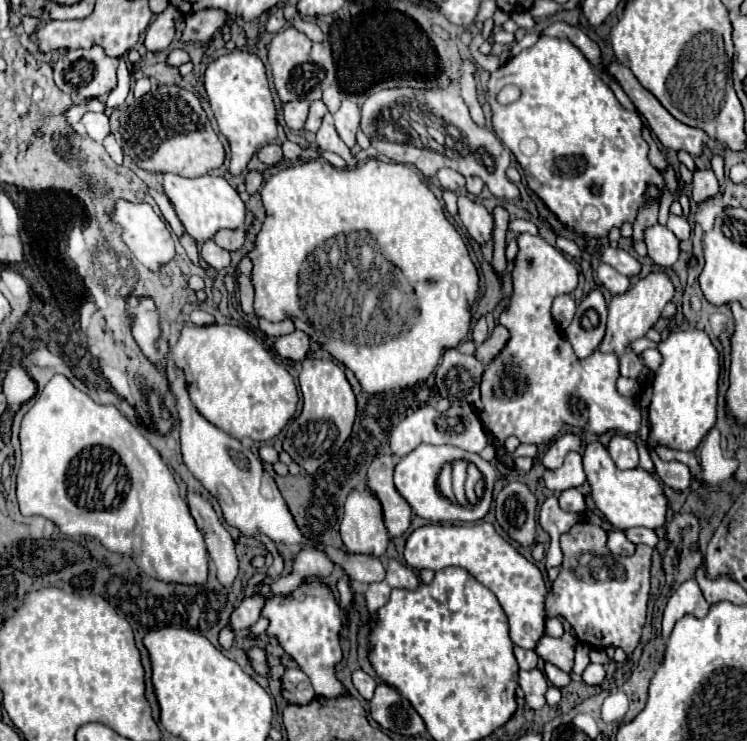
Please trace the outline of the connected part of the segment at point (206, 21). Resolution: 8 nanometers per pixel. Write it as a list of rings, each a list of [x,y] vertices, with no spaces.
[[[206,8],[186,16],[186,28],[180,38],[182,44],[208,42],[212,34],[224,26],[224,18],[226,18],[226,12],[216,8]]]

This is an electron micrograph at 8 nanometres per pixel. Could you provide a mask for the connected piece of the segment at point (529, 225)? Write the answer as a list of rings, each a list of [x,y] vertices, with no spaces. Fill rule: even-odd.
[[[512,220],[512,222],[510,222],[510,232],[514,232],[514,234],[518,236],[518,234],[522,234],[523,232],[538,234],[540,230],[538,230],[538,226],[536,226],[534,222],[530,222],[530,220]]]

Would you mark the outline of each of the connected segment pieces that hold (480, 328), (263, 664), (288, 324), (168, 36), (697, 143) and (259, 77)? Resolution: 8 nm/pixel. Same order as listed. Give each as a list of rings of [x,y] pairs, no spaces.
[[[482,317],[472,328],[472,338],[476,344],[482,344],[489,336],[485,317]]]
[[[258,646],[250,648],[250,650],[248,650],[248,660],[250,660],[252,670],[254,670],[258,676],[268,678],[270,668],[268,668],[268,658],[266,658],[266,652],[264,652],[262,648],[258,648]]]
[[[260,318],[260,330],[266,334],[266,336],[284,336],[284,334],[290,334],[294,332],[294,322],[288,318],[288,320],[282,320],[282,322],[268,322],[264,318]]]
[[[168,4],[168,8],[158,14],[152,24],[148,26],[146,30],[146,38],[144,38],[144,46],[152,52],[158,52],[158,50],[166,50],[176,34],[176,24],[180,20],[180,10],[176,10],[176,6]]]
[[[614,62],[614,64],[608,64],[608,70],[610,70],[610,74],[620,82],[620,86],[622,86],[624,92],[628,94],[628,98],[630,98],[630,100],[634,102],[634,106],[638,108],[638,112],[646,118],[650,130],[656,134],[656,138],[662,142],[662,146],[672,148],[672,150],[676,150],[676,152],[678,152],[678,150],[686,150],[690,156],[702,156],[702,152],[704,152],[704,148],[706,148],[706,134],[704,134],[704,130],[692,128],[692,126],[686,126],[686,124],[678,122],[678,120],[656,100],[656,96],[654,96],[652,92],[648,92],[644,86],[640,86],[638,78],[636,78],[636,76],[632,74],[632,70],[628,70],[626,66]]]
[[[234,50],[208,66],[204,88],[210,108],[218,120],[218,128],[230,142],[230,172],[242,174],[260,146],[272,144],[276,138],[276,110],[270,84],[266,80],[266,68],[256,54]]]

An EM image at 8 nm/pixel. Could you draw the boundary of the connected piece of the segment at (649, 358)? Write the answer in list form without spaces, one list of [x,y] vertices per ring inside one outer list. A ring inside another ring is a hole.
[[[648,348],[648,350],[644,350],[644,352],[642,352],[642,360],[644,360],[644,364],[646,364],[652,372],[656,372],[658,366],[660,366],[660,362],[662,362],[660,352],[658,352],[656,348]]]

